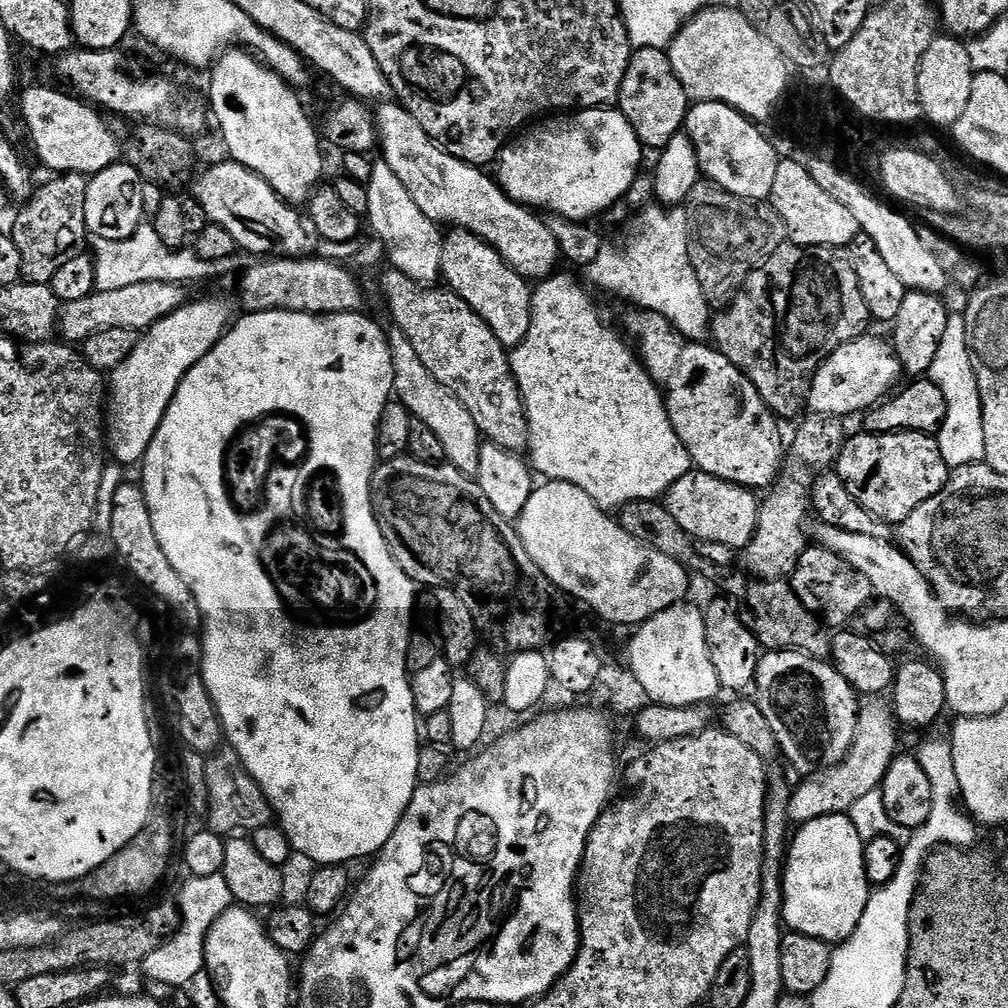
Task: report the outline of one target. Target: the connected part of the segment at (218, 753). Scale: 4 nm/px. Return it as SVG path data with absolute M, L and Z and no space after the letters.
M221 746L211 753L205 762L205 774L209 790L206 820L215 835L228 838L233 834L250 834L273 823L274 813L266 794L262 794L258 782L246 770L233 748Z

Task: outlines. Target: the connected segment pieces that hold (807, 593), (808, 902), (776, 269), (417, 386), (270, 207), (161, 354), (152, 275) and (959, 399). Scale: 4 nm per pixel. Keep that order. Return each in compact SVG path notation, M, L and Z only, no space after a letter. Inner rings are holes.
M819 546L805 547L792 572L790 583L811 612L820 617L832 630L843 629L847 620L854 619L871 600L874 600L870 578L866 578L866 574L858 574L858 570L850 566L850 562Z
M848 814L814 818L795 829L787 845L783 868L782 920L791 931L839 946L858 930L870 895L864 865L865 843L858 830L854 830L854 822Z
M781 242L778 250L744 279L744 285L731 297L730 303L729 308L711 317L711 343L754 382L768 409L784 422L805 411L812 376L822 362L838 346L846 346L846 342L854 342L869 331L870 317L866 298L862 298L862 286L858 286L858 274L854 274L851 259L839 248L803 248Z
M392 330L387 333L388 345L392 348L392 361L394 362L394 396L399 403L407 406L415 419L420 420L442 442L444 459L457 468L464 475L475 477L478 470L478 458L480 457L480 446L482 437L478 426L474 426L474 418L470 418L470 410L458 402L458 398L426 366L422 366L422 358L414 346L410 346L410 338L406 338L401 332Z
M233 160L212 165L191 185L191 199L197 200L209 221L222 226L234 238L237 249L253 252L256 258L304 258L312 248L313 233L295 207L281 198L258 174Z
M208 296L205 300L189 299L178 310L174 310L174 314L162 318L141 335L126 362L119 364L110 373L106 384L106 448L116 464L139 465L143 461L146 450L178 390L181 378L213 348L229 327L227 306L218 297Z
M144 222L130 238L121 240L101 240L99 238L91 241L91 251L94 253L96 261L96 291L118 290L125 286L134 286L138 282L170 282L171 284L189 285L190 280L200 280L206 276L216 276L222 270L220 264L215 264L209 260L198 258L198 254L193 252L191 247L168 248L162 238L158 238L158 230L152 228L151 223Z
M949 315L946 334L942 334L938 354L934 354L930 378L934 386L942 390L942 398L946 398L946 418L938 429L942 458L952 470L981 463L986 450L986 434L982 434L982 398L978 394L978 378L974 378L974 362L970 362L963 315Z

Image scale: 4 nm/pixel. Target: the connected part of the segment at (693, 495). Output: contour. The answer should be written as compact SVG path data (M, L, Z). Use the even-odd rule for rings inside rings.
M693 470L682 474L678 482L668 487L662 502L666 510L670 510L678 526L682 526L682 530L686 530L686 534L693 540L722 542L722 546L742 550L750 542L750 538L754 538L762 500L753 489L714 478L714 474Z

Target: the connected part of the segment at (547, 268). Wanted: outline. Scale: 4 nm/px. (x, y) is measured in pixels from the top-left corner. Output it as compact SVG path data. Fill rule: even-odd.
M381 103L374 117L378 148L381 153L384 151L383 163L398 174L402 186L410 190L410 198L418 202L418 210L422 210L426 218L482 238L529 282L546 280L557 271L556 263L561 263L562 257L547 219L541 219L533 209L509 198L499 183L489 173L489 177L484 173L487 171L483 167L462 162L439 144L432 143L422 126L418 126L416 119L399 103Z

